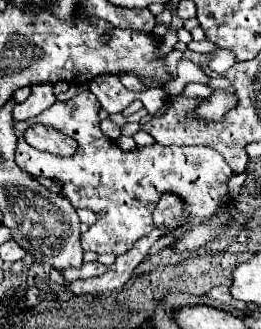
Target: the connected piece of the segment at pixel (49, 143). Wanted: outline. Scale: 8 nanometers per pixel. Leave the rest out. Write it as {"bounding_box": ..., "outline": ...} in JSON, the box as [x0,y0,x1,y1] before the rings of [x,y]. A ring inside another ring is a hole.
{"bounding_box":[25,125,77,157],"outline":[[[33,125],[31,129],[27,129],[25,141],[39,151],[62,157],[70,157],[77,150],[77,142],[73,138],[43,125]]]}

